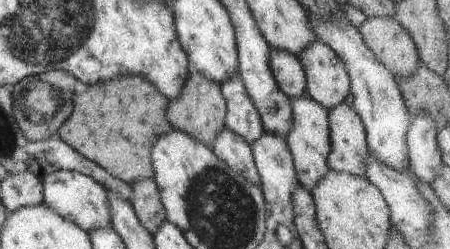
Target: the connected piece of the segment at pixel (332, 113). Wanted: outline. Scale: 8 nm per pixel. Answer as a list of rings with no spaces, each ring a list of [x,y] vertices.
[[[345,103],[328,110],[331,152],[327,164],[335,172],[365,177],[369,150],[365,127],[353,107]]]

